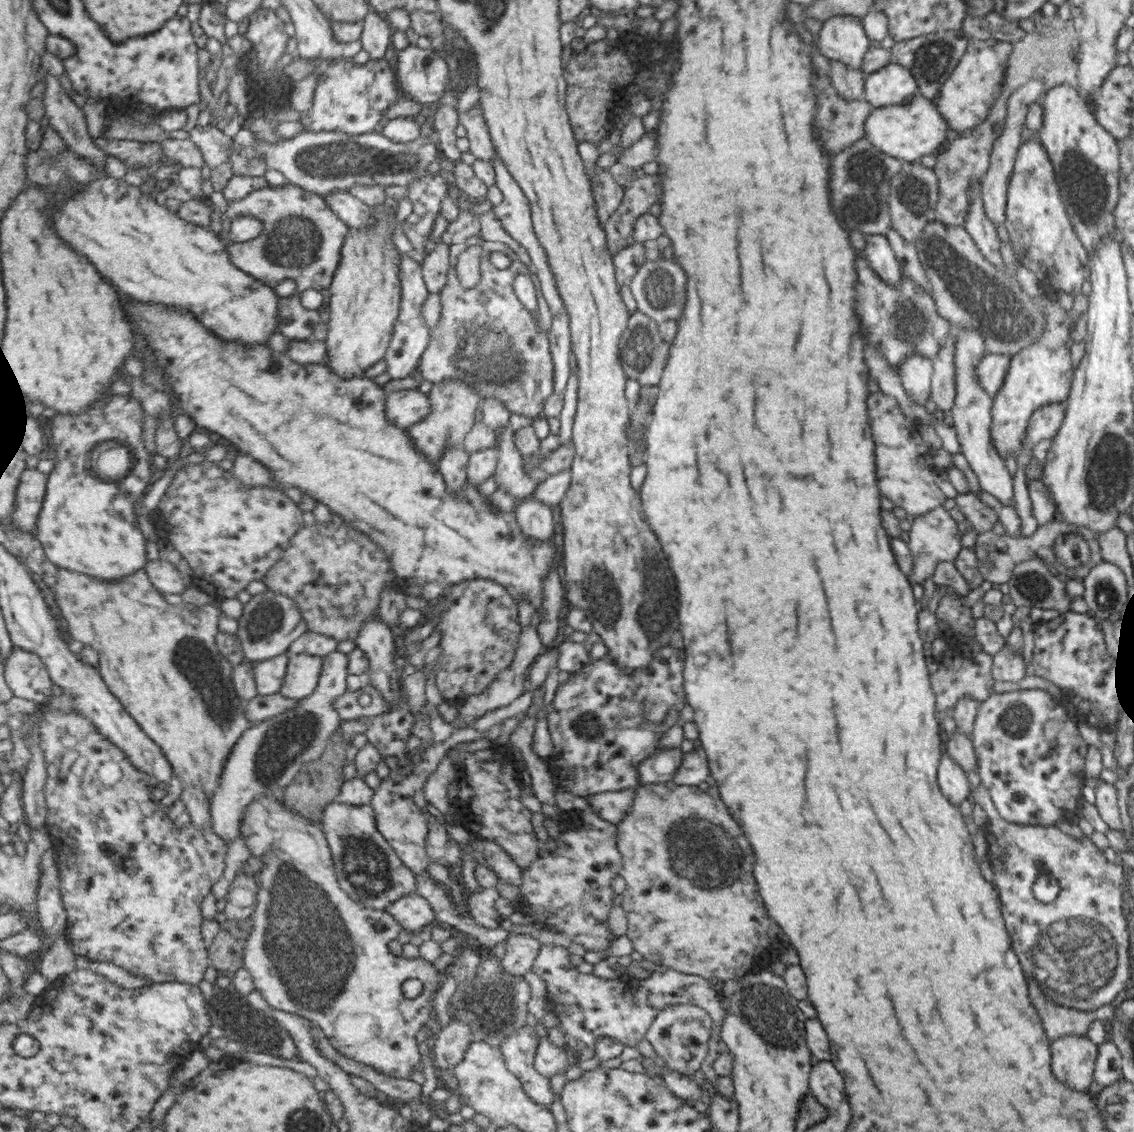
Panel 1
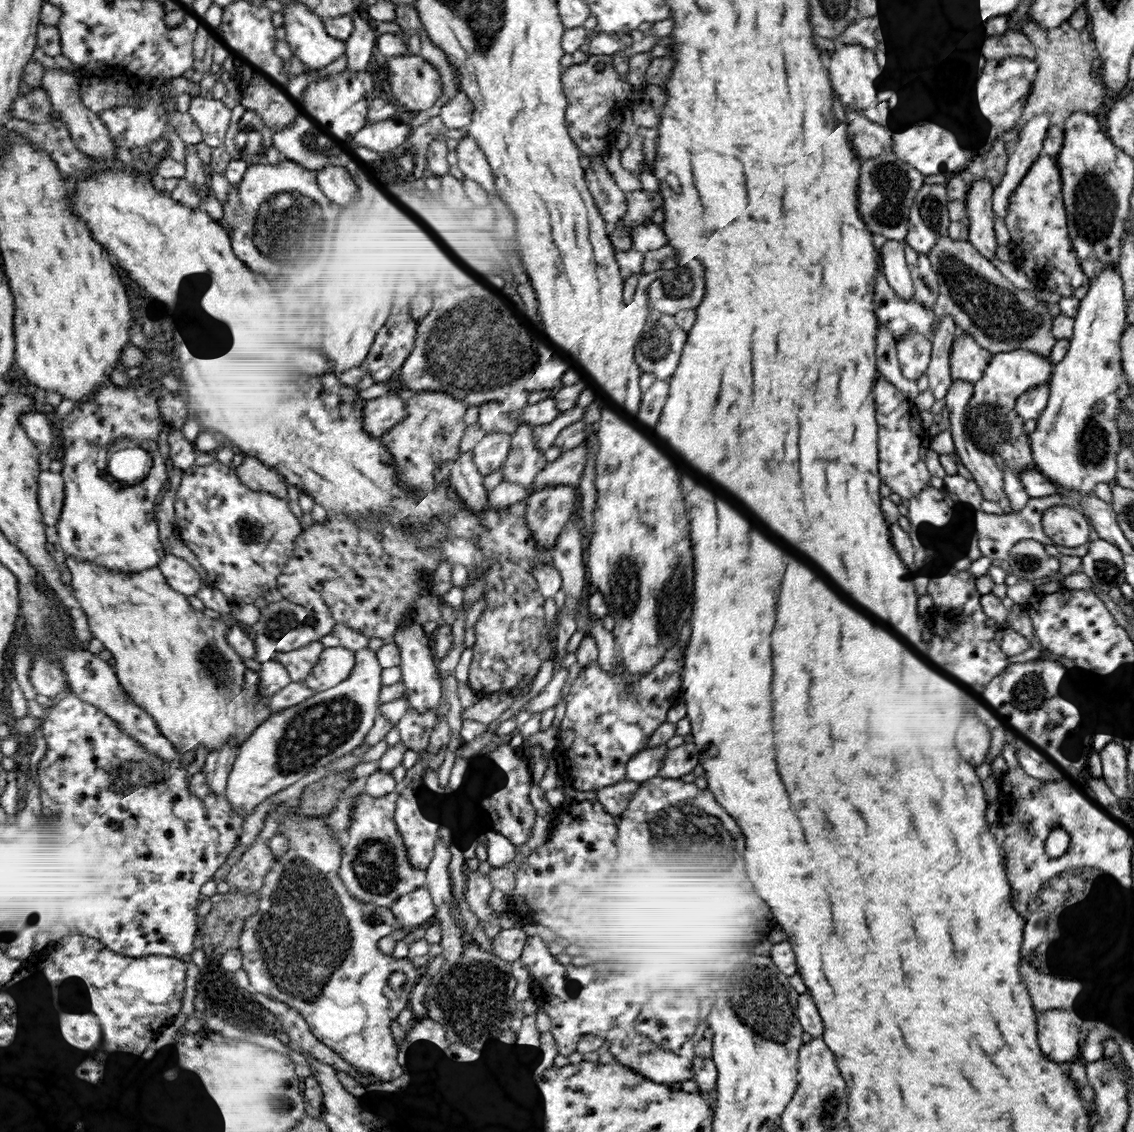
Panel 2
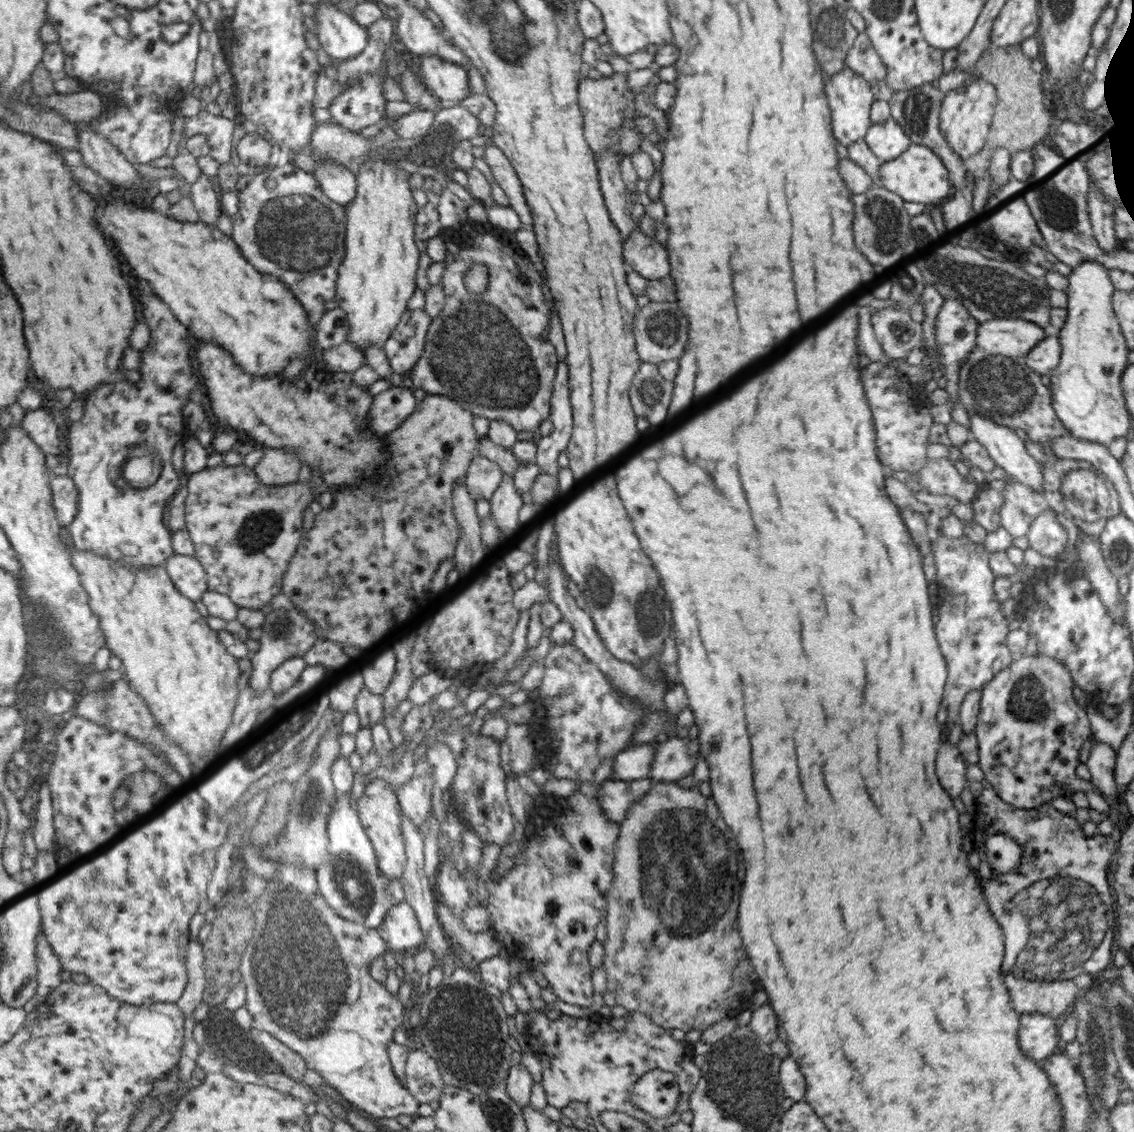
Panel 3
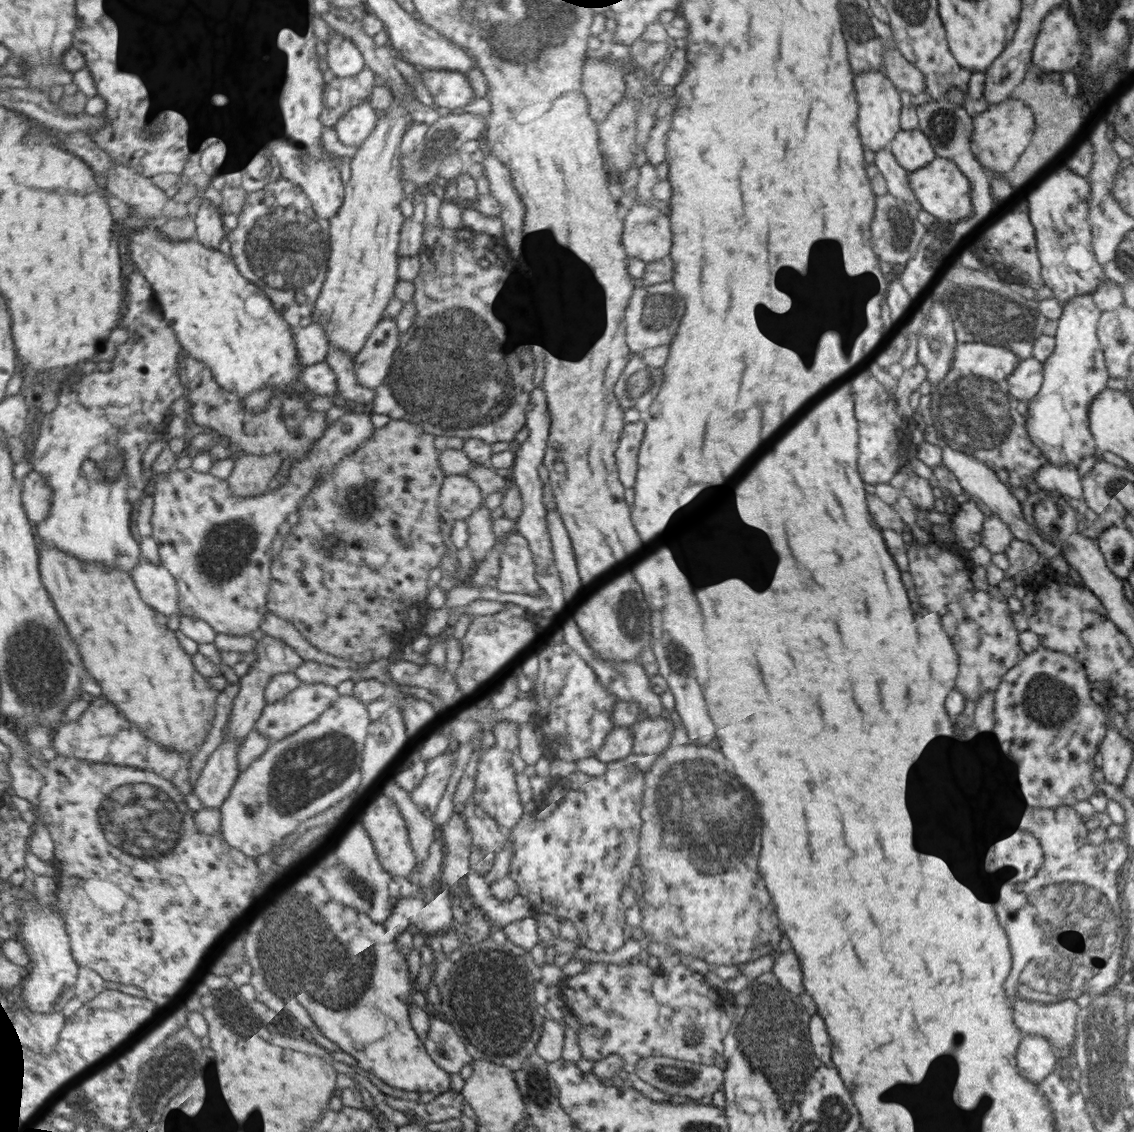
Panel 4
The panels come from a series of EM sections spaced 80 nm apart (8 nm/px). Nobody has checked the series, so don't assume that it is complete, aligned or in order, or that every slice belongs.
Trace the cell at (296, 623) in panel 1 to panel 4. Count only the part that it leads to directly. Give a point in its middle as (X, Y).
(275, 656)

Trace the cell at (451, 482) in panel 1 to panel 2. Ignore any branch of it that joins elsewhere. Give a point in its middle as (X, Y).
(466, 478)

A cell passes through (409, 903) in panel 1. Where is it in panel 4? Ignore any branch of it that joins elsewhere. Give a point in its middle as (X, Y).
(431, 911)

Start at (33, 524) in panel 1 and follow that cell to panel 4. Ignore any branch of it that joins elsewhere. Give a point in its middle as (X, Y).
(38, 495)

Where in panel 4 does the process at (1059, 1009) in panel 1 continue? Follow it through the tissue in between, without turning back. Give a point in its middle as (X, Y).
(1057, 1022)

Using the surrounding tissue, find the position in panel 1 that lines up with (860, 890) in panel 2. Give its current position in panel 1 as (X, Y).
(867, 919)

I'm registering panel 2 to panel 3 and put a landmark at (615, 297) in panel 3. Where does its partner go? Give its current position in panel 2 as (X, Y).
(604, 275)

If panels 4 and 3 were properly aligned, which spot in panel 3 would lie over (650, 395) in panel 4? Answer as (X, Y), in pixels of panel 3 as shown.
(662, 407)

